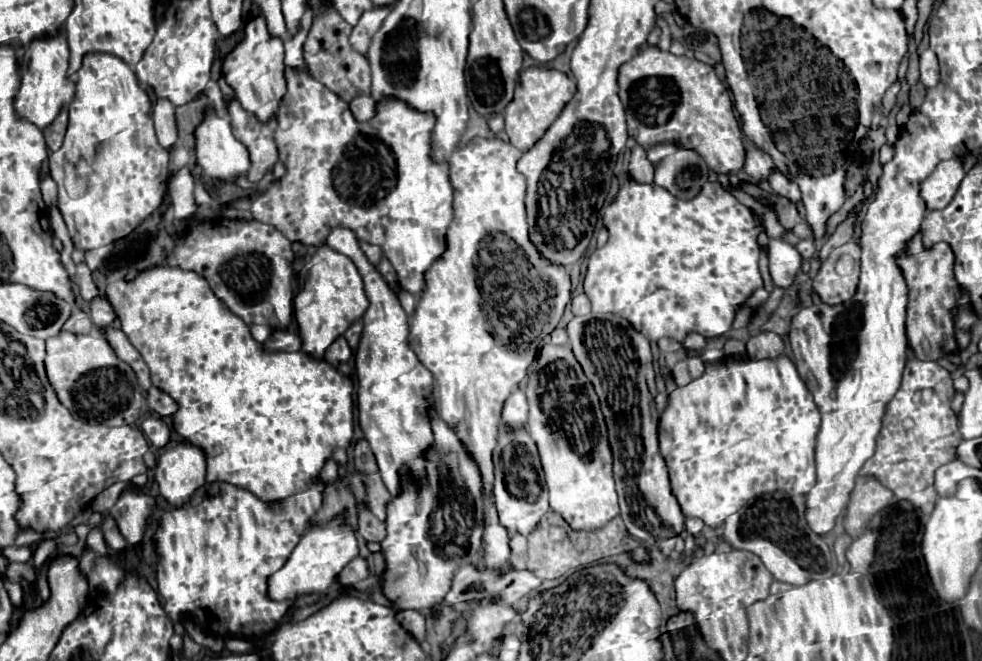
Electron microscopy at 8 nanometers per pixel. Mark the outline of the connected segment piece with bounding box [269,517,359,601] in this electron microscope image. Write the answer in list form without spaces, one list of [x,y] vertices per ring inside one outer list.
[[[335,517],[325,525],[311,527],[301,537],[297,547],[289,555],[287,563],[269,577],[269,599],[285,601],[285,599],[297,599],[303,595],[311,595],[311,593],[323,593],[337,579],[339,571],[353,557],[357,557],[357,553],[359,553],[357,539],[353,531],[343,523],[341,517]]]

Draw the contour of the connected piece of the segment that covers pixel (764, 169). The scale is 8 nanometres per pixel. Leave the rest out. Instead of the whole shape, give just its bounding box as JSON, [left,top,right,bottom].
[745,145,775,179]

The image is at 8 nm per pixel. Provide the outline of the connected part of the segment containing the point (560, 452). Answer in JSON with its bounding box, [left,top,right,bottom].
[525,345,619,529]

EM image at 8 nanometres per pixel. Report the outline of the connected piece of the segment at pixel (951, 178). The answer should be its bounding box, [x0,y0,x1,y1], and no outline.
[921,159,965,209]

